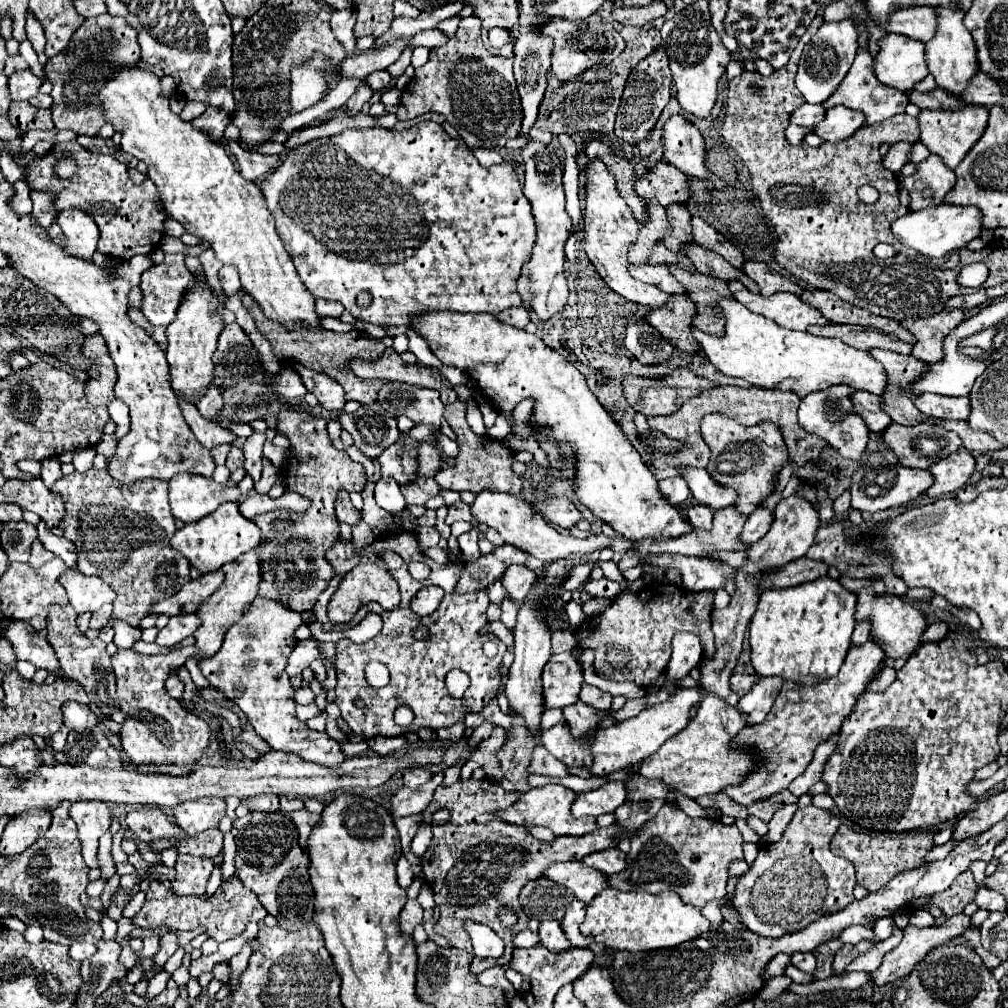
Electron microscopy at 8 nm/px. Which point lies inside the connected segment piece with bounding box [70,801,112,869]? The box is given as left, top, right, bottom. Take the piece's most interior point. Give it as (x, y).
(92, 818)

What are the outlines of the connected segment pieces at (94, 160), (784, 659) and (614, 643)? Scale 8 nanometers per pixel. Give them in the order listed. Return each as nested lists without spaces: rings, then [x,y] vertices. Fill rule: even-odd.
[[[76,141],[56,143],[52,153],[48,153],[46,157],[36,157],[36,161],[28,165],[26,179],[32,189],[52,193],[56,197],[58,211],[70,207],[70,199],[76,207],[86,209],[100,227],[98,251],[108,257],[132,259],[134,255],[148,255],[152,249],[160,245],[160,239],[164,235],[164,221],[170,215],[162,205],[156,185],[152,181],[134,185],[128,177],[126,165],[118,163],[114,155],[86,151]],[[62,157],[72,157],[76,163],[76,171],[70,179],[62,179],[54,173],[54,165]]]
[[[824,577],[788,589],[764,591],[750,621],[750,659],[756,675],[782,677],[800,685],[816,685],[834,677],[850,649],[856,595],[836,579]]]
[[[668,583],[646,585],[636,593],[616,595],[604,613],[582,621],[576,629],[576,647],[594,651],[594,669],[600,677],[650,687],[670,661],[670,641],[676,631],[698,633],[704,653],[714,653],[714,635],[710,629],[710,613],[714,607],[712,595],[712,591],[688,593]]]

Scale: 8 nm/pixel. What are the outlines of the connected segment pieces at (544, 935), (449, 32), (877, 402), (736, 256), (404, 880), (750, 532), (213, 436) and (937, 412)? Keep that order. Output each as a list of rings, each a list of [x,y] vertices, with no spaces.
[[[542,921],[538,927],[538,935],[540,945],[544,945],[552,953],[562,953],[570,947],[564,933],[560,933],[560,921]]]
[[[454,15],[454,17],[448,17],[448,19],[444,19],[440,25],[436,25],[448,39],[450,37],[454,37],[454,33],[456,33],[456,29],[458,29],[458,23],[460,23],[460,15]]]
[[[854,391],[852,401],[854,401],[856,411],[860,413],[860,417],[864,419],[864,423],[868,425],[870,431],[874,431],[874,433],[884,431],[892,423],[890,415],[884,413],[884,409],[882,409],[882,399],[880,397],[876,397],[872,393]]]
[[[692,217],[692,227],[694,227],[694,241],[700,241],[702,247],[724,257],[732,267],[742,269],[742,265],[746,261],[742,251],[738,247],[734,247],[722,233],[718,233],[714,227],[710,227],[700,217]]]
[[[400,857],[398,859],[398,883],[402,883],[406,889],[412,885],[414,881],[414,873],[412,873],[412,867],[408,863],[406,857]]]
[[[758,507],[758,509],[748,517],[748,521],[746,521],[746,525],[744,525],[742,533],[740,533],[740,541],[742,541],[744,545],[752,545],[752,543],[756,543],[758,539],[762,539],[762,537],[768,533],[768,527],[770,527],[770,523],[772,523],[772,517],[774,517],[774,515],[772,515],[768,509]]]
[[[180,401],[180,409],[182,409],[192,433],[208,451],[212,451],[214,447],[218,447],[222,443],[236,443],[236,437],[230,431],[222,429],[218,423],[204,419],[200,415],[200,411],[196,409],[196,405],[184,405],[184,401]]]
[[[922,393],[916,397],[916,407],[932,419],[968,419],[970,417],[970,399],[968,397],[944,397]]]

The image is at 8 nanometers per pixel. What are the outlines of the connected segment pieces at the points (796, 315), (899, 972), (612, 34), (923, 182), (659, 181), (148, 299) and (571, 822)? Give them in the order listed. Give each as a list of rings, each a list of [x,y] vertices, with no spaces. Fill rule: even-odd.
[[[740,281],[728,283],[734,297],[752,313],[772,319],[784,329],[806,331],[810,325],[830,325],[830,321],[812,305],[800,301],[798,295],[792,293],[776,293],[772,297],[750,293]]]
[[[964,913],[960,915],[952,915],[946,919],[946,923],[942,927],[926,927],[926,929],[920,929],[920,927],[914,927],[914,925],[908,925],[904,929],[904,939],[900,941],[900,945],[892,951],[888,951],[882,959],[882,965],[872,973],[872,979],[870,979],[870,987],[872,989],[878,989],[878,987],[884,987],[888,983],[894,983],[898,979],[904,979],[910,971],[912,971],[912,965],[916,965],[916,961],[920,961],[920,957],[924,957],[924,953],[928,953],[928,949],[932,949],[932,945],[946,945],[950,943],[950,939],[962,935],[962,931],[966,927],[972,927],[972,921],[970,917]]]
[[[598,13],[588,17],[588,21],[552,21],[552,25],[544,25],[544,33],[550,33],[554,39],[552,73],[560,81],[572,81],[586,69],[598,69],[612,63],[626,47],[612,23],[602,19]]]
[[[930,155],[926,161],[922,161],[918,165],[918,173],[912,179],[914,179],[914,187],[910,191],[912,211],[940,205],[944,195],[956,183],[954,171],[948,169],[936,155]]]
[[[660,161],[656,169],[646,171],[646,175],[636,181],[634,189],[648,203],[656,201],[662,207],[668,207],[672,203],[686,205],[692,197],[688,177],[666,161]]]
[[[184,253],[166,255],[162,265],[152,265],[142,275],[142,313],[152,325],[172,323],[176,319],[182,297],[194,283],[194,275],[188,271],[184,257]]]
[[[546,785],[546,787],[536,787],[536,789],[528,789],[526,793],[522,793],[508,809],[498,811],[496,817],[506,821],[506,823],[516,823],[516,825],[540,825],[540,827],[548,827],[552,829],[552,833],[556,837],[562,835],[574,835],[574,837],[582,837],[590,831],[596,829],[596,819],[594,817],[582,817],[582,819],[574,819],[570,813],[570,805],[576,799],[576,793],[562,787],[562,785]]]

